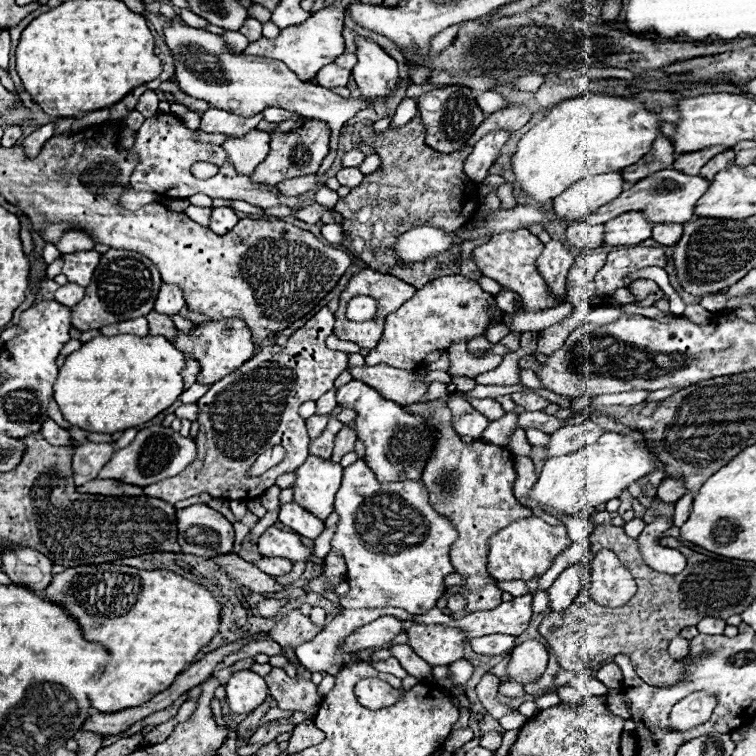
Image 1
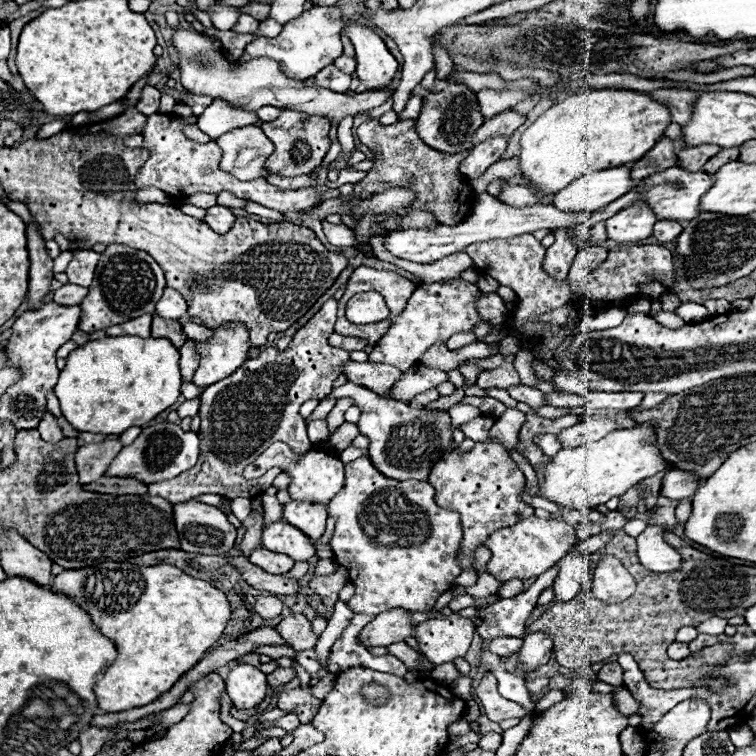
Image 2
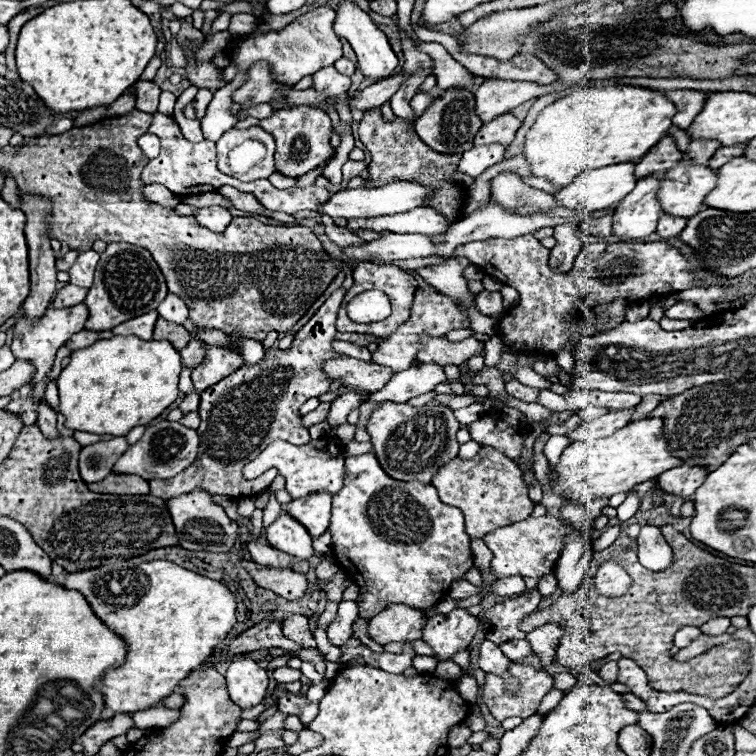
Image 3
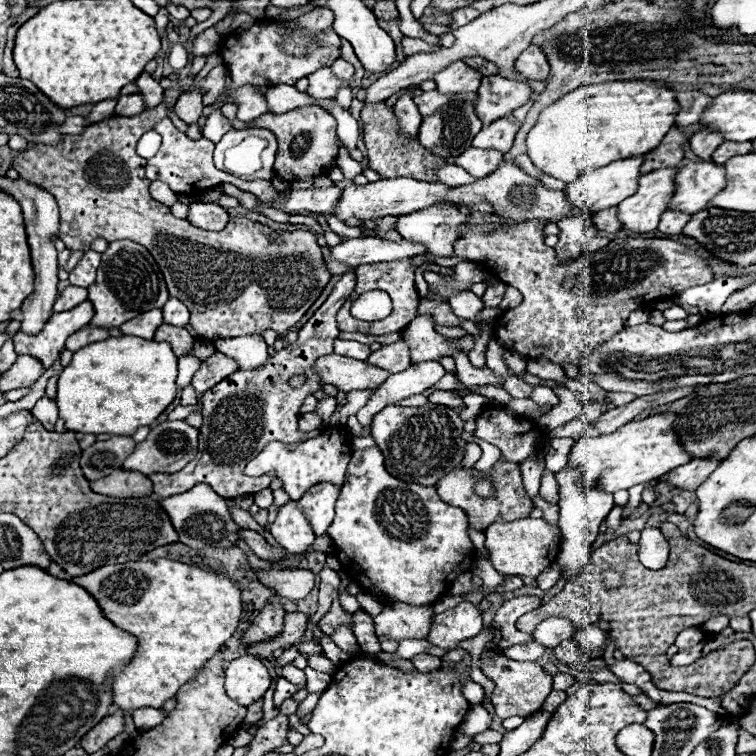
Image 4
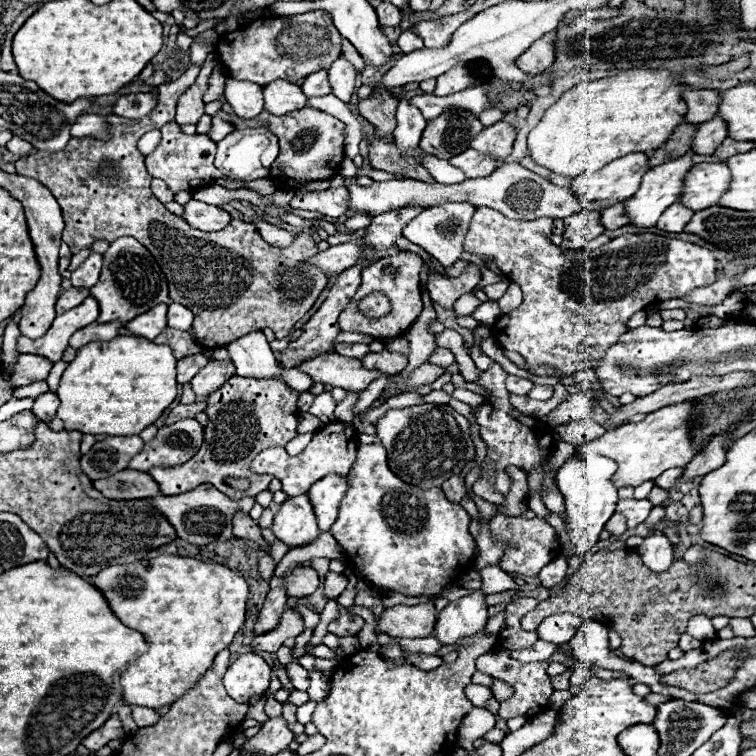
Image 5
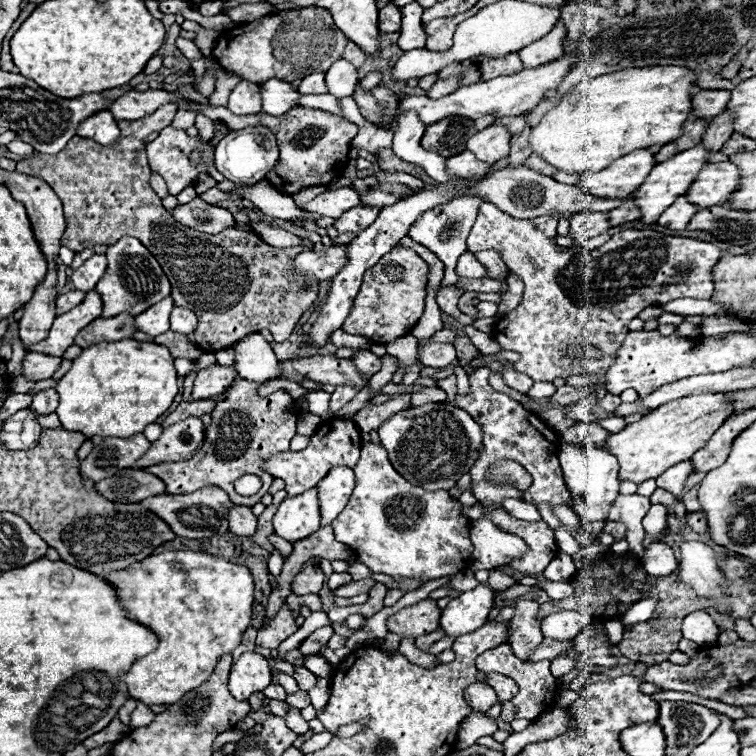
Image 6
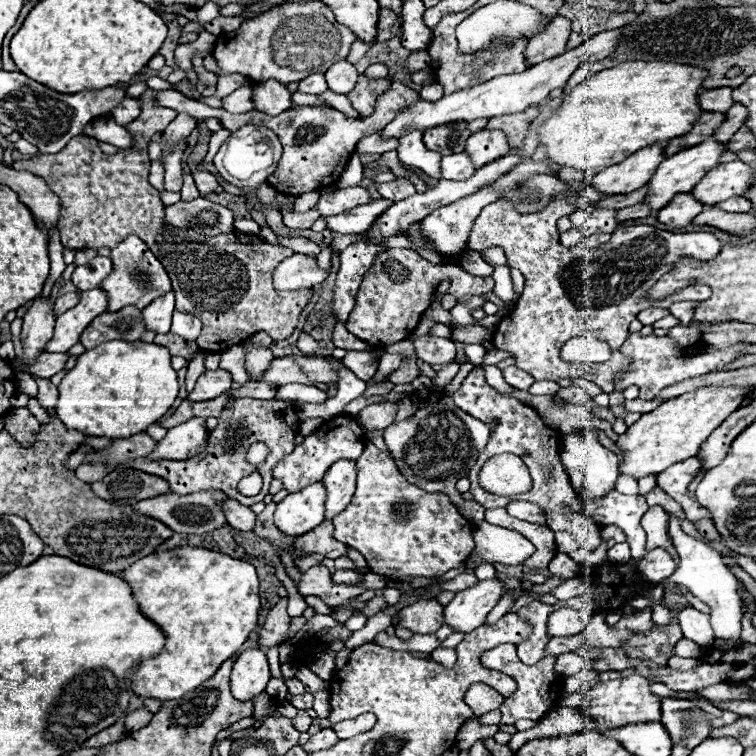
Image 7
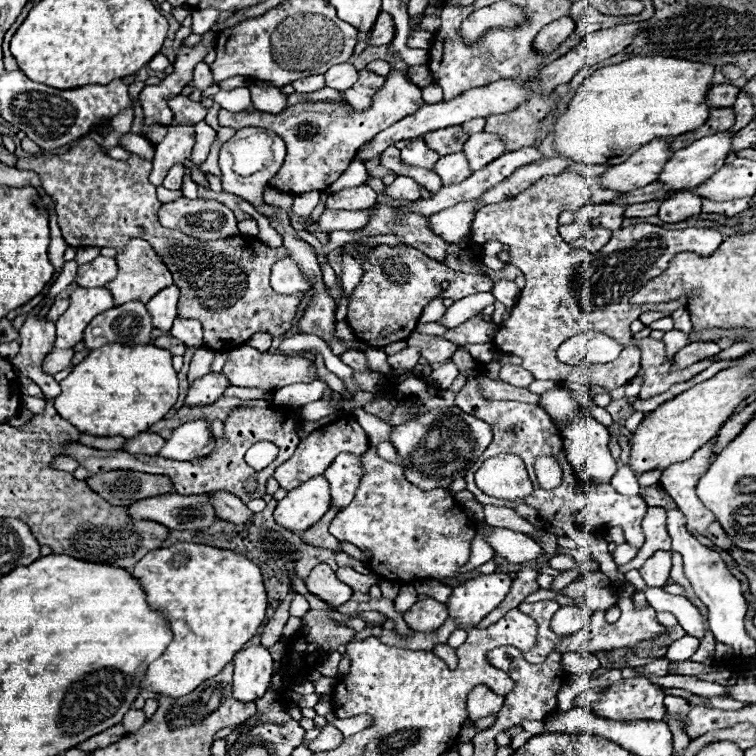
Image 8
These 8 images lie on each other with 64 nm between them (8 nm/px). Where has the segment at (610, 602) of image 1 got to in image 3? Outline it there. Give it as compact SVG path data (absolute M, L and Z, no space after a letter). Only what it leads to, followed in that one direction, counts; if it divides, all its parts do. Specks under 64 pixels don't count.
M606 562L598 568L596 590L604 596L620 596L630 588L630 576L614 562Z

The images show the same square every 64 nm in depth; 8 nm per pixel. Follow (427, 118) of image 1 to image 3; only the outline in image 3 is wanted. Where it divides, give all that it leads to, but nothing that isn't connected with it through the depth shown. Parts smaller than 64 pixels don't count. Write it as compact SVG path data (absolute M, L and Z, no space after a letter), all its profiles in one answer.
M446 90L442 92L436 102L416 120L414 130L420 140L440 154L462 154L470 150L474 144L476 132L482 128L482 120L474 112L474 94L468 90Z

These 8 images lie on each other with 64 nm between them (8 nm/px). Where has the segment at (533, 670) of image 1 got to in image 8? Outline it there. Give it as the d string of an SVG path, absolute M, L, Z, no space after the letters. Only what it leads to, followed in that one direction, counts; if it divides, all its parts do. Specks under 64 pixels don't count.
M564 606L560 608L554 618L552 618L552 630L556 634L576 634L582 628L586 628L586 624L590 624L592 618L592 610L590 608L578 608L578 606Z

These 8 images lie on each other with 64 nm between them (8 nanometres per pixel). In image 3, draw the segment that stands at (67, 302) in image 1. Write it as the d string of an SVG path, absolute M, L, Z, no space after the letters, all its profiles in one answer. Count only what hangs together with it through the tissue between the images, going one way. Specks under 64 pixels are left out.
M68 284L68 286L64 286L62 290L56 292L56 296L54 296L54 300L52 300L52 306L54 306L54 308L70 308L70 306L82 304L84 298L86 298L86 292L88 292L86 288Z

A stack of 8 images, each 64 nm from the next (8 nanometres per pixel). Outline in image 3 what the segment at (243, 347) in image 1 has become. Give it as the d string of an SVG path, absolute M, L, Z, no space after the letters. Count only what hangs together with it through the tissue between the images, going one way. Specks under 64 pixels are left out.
M208 346L206 360L198 364L192 372L192 382L198 392L204 392L206 388L218 384L222 378L230 376L238 368L242 368L242 358L234 350L224 350L216 346Z

